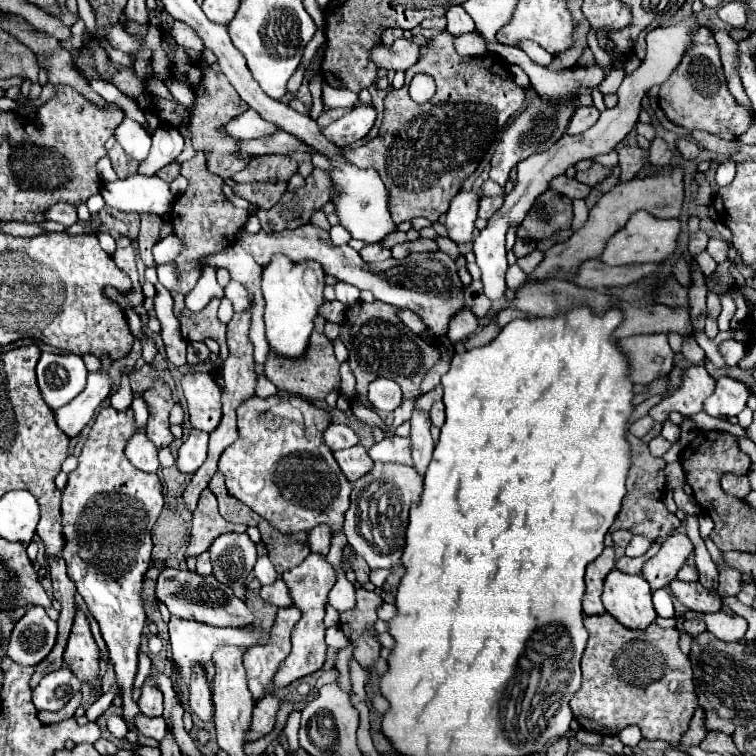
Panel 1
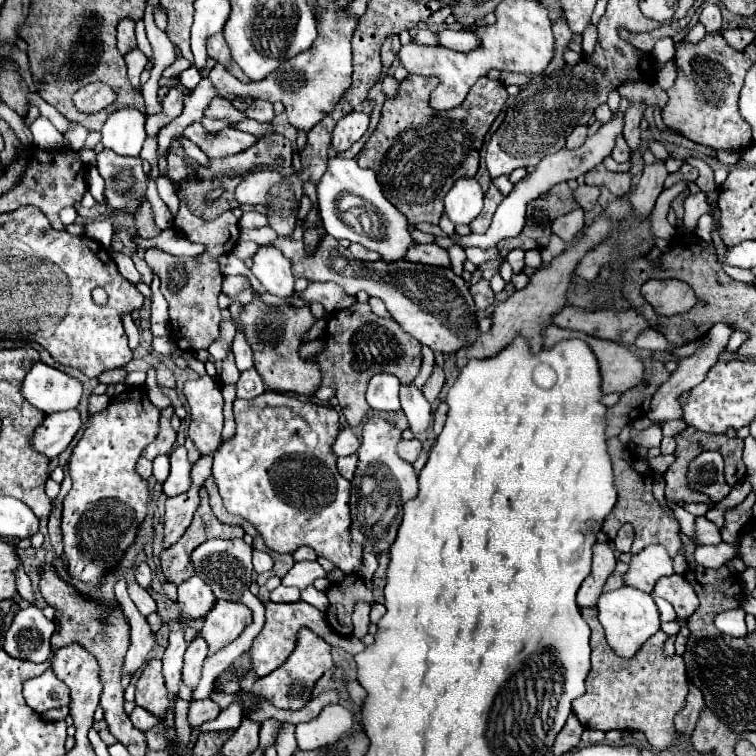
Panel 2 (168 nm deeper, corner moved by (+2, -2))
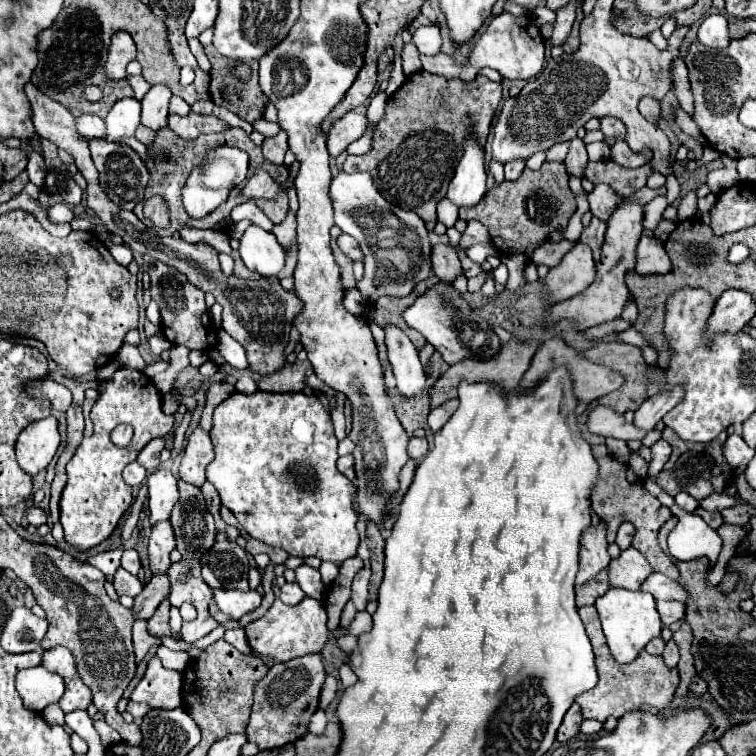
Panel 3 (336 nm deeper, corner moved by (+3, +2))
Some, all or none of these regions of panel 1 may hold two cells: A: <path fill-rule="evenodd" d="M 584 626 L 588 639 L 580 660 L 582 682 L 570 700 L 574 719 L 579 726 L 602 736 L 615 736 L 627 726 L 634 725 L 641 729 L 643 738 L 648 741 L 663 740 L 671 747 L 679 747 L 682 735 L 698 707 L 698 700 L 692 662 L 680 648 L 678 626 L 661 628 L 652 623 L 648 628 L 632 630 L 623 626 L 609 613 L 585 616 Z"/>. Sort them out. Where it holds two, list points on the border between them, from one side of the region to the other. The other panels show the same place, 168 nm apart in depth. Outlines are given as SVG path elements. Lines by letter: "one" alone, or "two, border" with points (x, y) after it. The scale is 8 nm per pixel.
A: one

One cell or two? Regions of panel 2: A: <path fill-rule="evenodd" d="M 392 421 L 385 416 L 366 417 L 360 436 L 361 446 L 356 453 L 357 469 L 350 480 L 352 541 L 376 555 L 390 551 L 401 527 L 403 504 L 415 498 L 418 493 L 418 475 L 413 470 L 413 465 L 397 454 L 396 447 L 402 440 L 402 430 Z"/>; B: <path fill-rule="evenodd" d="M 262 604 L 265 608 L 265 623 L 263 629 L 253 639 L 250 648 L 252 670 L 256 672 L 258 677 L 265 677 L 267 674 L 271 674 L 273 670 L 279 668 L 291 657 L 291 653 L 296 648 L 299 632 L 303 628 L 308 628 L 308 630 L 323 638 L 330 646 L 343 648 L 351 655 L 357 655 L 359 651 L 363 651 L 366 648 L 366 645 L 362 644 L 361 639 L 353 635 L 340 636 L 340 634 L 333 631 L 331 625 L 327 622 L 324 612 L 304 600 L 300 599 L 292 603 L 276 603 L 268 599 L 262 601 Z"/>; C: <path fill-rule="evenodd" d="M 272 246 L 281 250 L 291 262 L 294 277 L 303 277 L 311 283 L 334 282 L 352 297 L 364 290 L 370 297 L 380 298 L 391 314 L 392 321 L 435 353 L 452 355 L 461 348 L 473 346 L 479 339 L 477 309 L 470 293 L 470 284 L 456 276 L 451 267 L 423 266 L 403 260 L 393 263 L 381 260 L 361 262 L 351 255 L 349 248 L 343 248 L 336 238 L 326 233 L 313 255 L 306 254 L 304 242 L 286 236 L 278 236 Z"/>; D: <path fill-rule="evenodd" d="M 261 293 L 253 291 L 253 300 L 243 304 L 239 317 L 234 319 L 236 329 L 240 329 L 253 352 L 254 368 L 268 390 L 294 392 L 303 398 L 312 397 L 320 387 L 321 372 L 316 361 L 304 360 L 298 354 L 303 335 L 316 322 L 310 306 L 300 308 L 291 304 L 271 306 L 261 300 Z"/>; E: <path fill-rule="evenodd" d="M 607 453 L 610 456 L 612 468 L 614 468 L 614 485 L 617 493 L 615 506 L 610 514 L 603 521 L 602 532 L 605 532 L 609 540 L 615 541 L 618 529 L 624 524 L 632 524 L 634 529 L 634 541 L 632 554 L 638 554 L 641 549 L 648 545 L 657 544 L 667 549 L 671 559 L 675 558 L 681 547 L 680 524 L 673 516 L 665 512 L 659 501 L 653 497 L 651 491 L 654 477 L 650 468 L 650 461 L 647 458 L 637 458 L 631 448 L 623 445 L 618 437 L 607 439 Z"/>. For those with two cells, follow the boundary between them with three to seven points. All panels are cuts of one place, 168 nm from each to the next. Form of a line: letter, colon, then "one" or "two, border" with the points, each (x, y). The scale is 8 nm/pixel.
A: one
B: one
C: one
D: one
E: one

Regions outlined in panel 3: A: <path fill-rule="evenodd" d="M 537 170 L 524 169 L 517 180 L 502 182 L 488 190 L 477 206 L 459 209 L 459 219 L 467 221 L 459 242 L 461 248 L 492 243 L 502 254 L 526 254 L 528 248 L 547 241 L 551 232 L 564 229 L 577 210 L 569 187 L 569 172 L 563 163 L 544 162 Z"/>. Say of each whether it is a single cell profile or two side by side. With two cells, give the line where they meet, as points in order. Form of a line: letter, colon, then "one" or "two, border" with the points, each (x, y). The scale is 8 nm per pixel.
A: two, border (467, 221), (469, 219), (478, 220), (487, 229), (491, 242)

